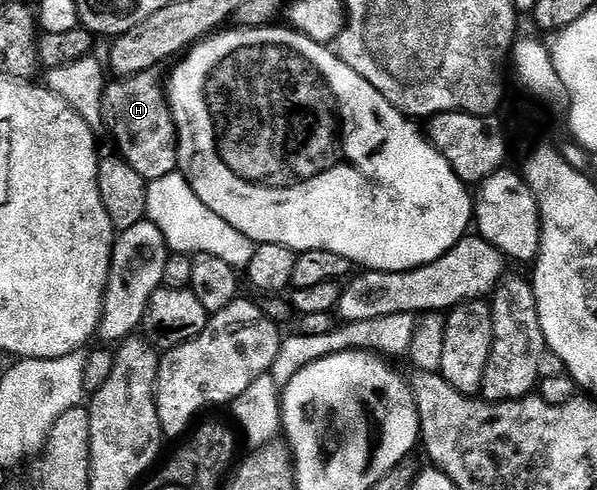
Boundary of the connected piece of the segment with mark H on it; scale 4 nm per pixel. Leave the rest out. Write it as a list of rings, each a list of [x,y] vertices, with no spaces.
[[[155,68],[146,70],[137,76],[129,76],[119,82],[109,83],[104,90],[104,123],[107,131],[112,131],[116,139],[118,155],[125,160],[142,178],[147,181],[165,178],[167,175],[177,171],[180,159],[178,158],[178,137],[176,134],[176,123],[172,117],[172,107],[168,105],[168,93],[162,83],[161,73]]]

